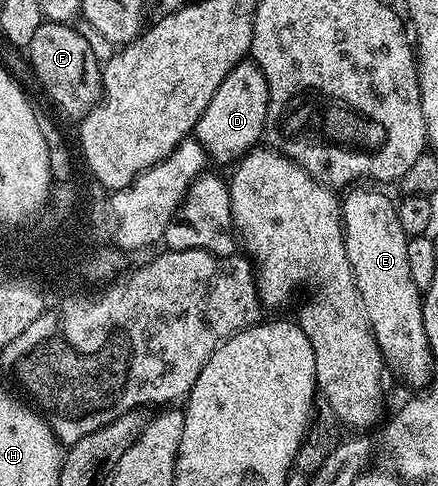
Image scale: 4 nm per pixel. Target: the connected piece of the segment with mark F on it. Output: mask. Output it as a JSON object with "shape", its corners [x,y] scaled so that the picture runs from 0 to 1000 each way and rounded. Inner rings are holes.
{"shape":[[[98,45],[73,76],[64,109],[75,154],[96,150],[94,163],[105,167],[132,206],[142,208],[144,222],[187,239],[215,224],[215,216],[233,200],[233,132],[210,107],[210,97],[178,68],[176,56]]]}

